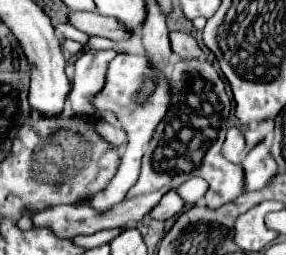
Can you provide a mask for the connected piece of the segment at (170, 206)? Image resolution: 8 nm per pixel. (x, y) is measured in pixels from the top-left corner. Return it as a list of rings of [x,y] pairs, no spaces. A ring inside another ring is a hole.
[[[170,190],[170,192],[166,192],[166,196],[158,202],[158,206],[152,208],[150,218],[154,218],[154,220],[168,220],[168,218],[180,214],[182,208],[184,208],[184,200],[182,200],[174,190]]]

